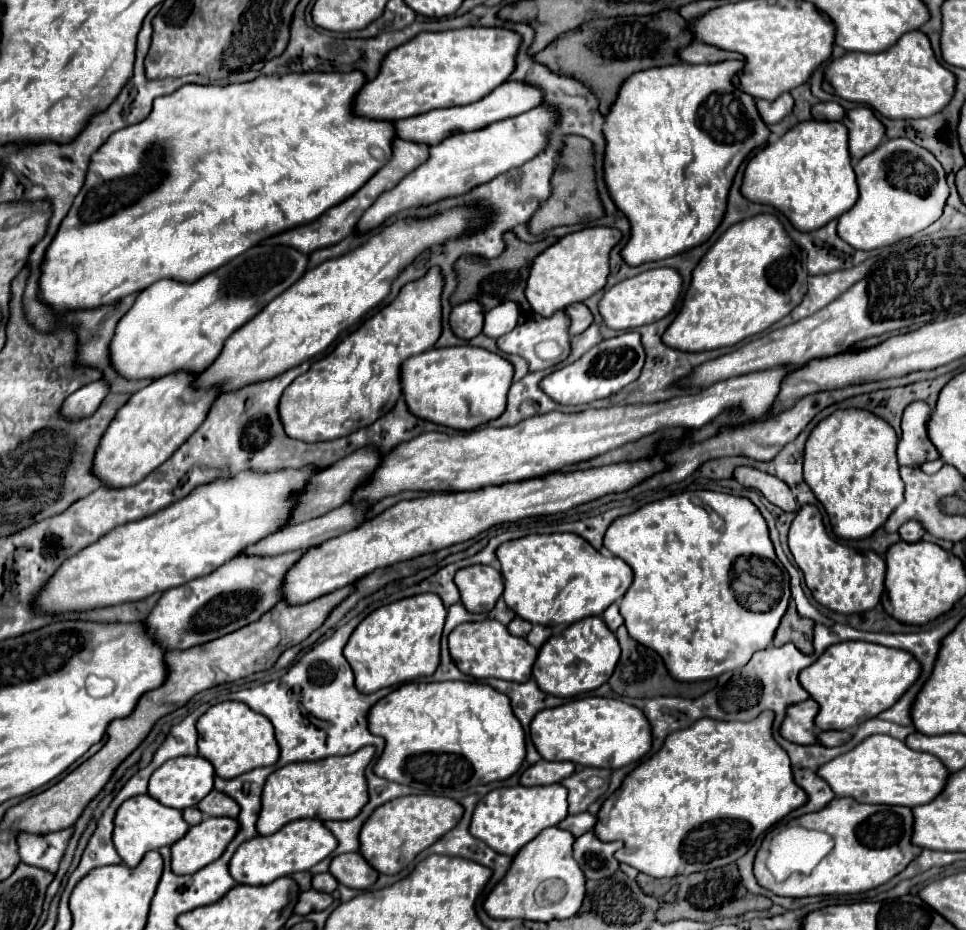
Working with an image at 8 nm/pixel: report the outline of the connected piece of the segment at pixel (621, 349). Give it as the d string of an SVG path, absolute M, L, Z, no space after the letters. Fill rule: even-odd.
M625 332L595 344L573 364L567 364L547 374L541 380L539 388L543 388L543 392L547 392L547 396L551 396L551 400L555 400L557 404L587 404L599 398L607 398L619 392L621 388L625 388L627 384L635 382L643 368L643 360L645 360L645 352L643 352L639 334Z

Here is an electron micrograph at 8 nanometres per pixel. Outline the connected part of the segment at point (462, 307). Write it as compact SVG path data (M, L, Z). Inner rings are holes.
M475 300L457 304L451 310L449 324L457 338L471 340L477 334L481 334L481 330L483 330L483 308Z

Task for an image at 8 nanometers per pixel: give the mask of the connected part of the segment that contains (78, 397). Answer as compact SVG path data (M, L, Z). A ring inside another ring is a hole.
M103 380L91 382L83 388L79 388L77 392L73 392L65 402L59 414L67 416L67 420L79 420L83 416L91 416L91 412L95 412L99 408L99 404L103 402L103 398L107 396L107 384L103 384Z

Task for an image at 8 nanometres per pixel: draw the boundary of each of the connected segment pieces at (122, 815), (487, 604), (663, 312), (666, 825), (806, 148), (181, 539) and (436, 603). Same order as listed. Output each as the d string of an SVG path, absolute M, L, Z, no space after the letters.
M139 794L135 798L125 800L119 806L113 824L115 824L115 828L113 828L113 846L115 846L117 854L121 856L121 860L131 868L139 864L139 860L145 856L145 852L159 850L163 846L173 846L189 830L189 824L183 820L183 814L179 810L159 804L149 794Z
M467 566L455 574L461 592L461 604L469 612L491 612L503 592L501 572L493 566Z
M673 268L645 270L633 278L627 278L609 288L599 300L599 314L603 324L613 330L631 330L643 324L651 324L673 312L681 294L681 276Z
M761 712L755 720L749 722L703 718L703 720L697 720L695 724L691 724L685 730L671 732L671 736L667 736L667 740L663 742L663 748L659 752L655 752L651 758L643 760L635 770L631 770L625 776L625 780L621 782L621 786L603 802L601 810L597 812L597 824L593 828L595 836L599 840L605 840L605 842L621 840L623 848L615 852L615 858L623 864L633 866L635 870L639 870L647 876L653 876L653 878L673 878L677 874L691 874L691 872L701 872L701 870L707 870L707 868L721 868L721 866L727 866L727 864L735 862L739 856L743 856L751 848L751 844L757 840L759 834L763 834L773 824L777 824L781 818L785 818L791 810L795 810L795 808L799 808L807 802L807 794L793 782L787 752L783 752L771 736L771 724L773 724L773 714L771 712Z
M817 120L795 124L747 162L741 194L751 202L777 208L799 232L819 230L839 218L857 202L857 182L847 152L847 128L841 122Z
M305 466L301 470L279 470L279 472L267 472L267 474L261 474L261 472L251 472L251 470L245 470L229 480L215 480L211 484L205 484L205 486L199 486L191 492L191 496L147 516L147 518L141 518L139 522L129 522L125 526L119 526L119 528L113 528L111 532L107 532L107 536L101 536L95 544L83 548L83 552L71 556L71 560L63 562L57 570L55 570L55 576L51 576L51 580L47 580L47 584L43 586L43 592L35 594L35 610L41 612L41 614L63 614L63 612L89 612L89 610L95 610L95 608L105 608L105 606L117 606L117 604L125 604L125 602L137 602L137 600L143 600L155 592L163 592L167 588L175 588L177 586L185 584L195 578L195 576L205 576L209 572L213 572L215 568L219 568L221 564L233 560L235 556L239 556L239 552L249 546L249 544L255 544L259 542L261 538L265 538L267 534L273 534L277 530L281 530L285 524L287 524L287 518L291 516L291 508L293 508L293 496L295 492L301 492L301 488L309 482L309 478L313 476L313 468L311 466Z
M427 592L373 610L347 640L345 658L355 672L355 686L363 694L431 676L439 666L439 642L447 608L439 596Z

